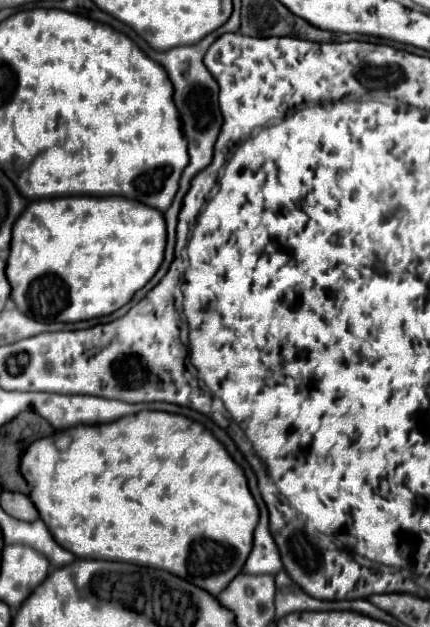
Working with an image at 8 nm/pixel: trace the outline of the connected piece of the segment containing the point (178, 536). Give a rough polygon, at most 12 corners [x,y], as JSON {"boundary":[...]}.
{"boundary":[[143,410],[27,448],[77,558],[217,596],[259,522],[203,424]]}

